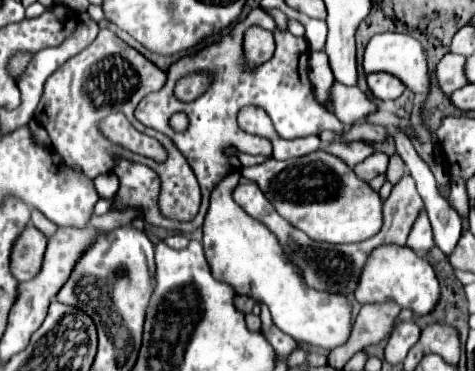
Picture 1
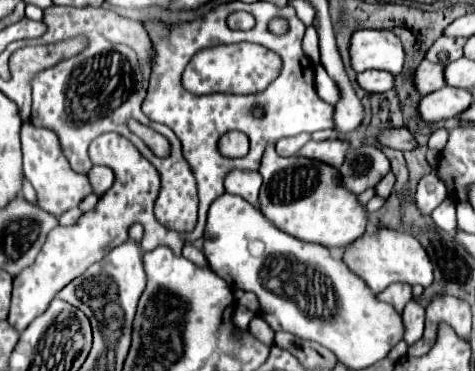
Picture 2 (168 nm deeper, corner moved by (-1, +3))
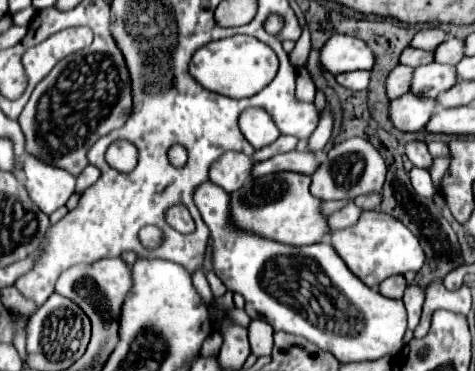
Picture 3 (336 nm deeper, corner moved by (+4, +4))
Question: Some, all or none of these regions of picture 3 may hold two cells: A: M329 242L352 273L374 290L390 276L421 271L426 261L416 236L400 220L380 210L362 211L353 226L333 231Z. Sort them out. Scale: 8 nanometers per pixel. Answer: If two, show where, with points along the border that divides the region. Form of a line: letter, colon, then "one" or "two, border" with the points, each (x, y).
A: one

